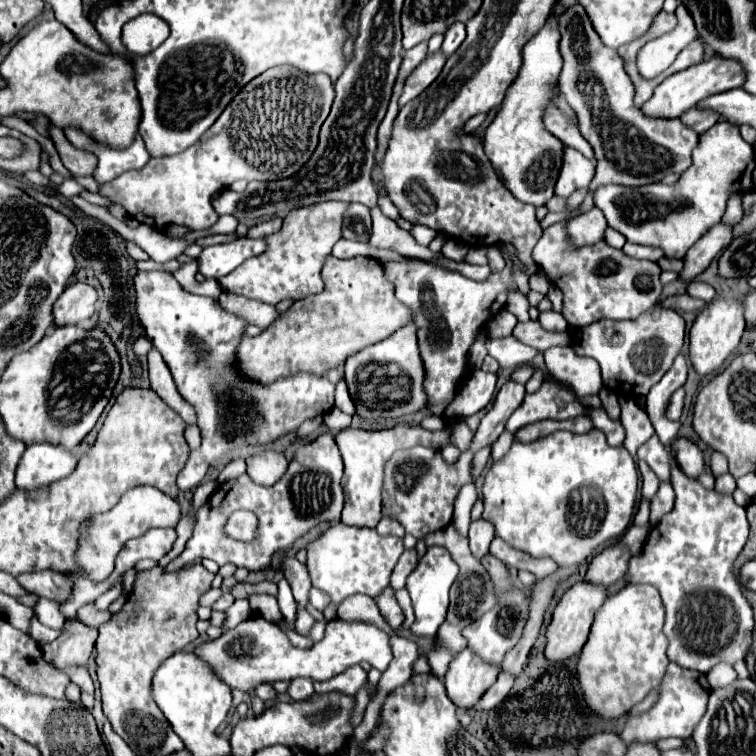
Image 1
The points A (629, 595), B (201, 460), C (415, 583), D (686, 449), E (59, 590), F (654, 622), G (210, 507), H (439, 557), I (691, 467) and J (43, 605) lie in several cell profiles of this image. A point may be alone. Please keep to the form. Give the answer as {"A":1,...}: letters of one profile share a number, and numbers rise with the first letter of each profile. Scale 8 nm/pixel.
{"A":1,"B":2,"C":3,"D":4,"E":5,"F":1,"G":6,"H":3,"I":4,"J":7}

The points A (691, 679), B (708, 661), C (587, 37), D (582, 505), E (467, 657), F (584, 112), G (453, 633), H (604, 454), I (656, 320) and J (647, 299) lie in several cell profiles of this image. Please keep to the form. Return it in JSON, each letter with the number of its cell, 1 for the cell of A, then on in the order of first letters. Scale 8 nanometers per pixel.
{"A":1,"B":2,"C":3,"D":4,"E":5,"F":3,"G":6,"H":4,"I":7,"J":8}

